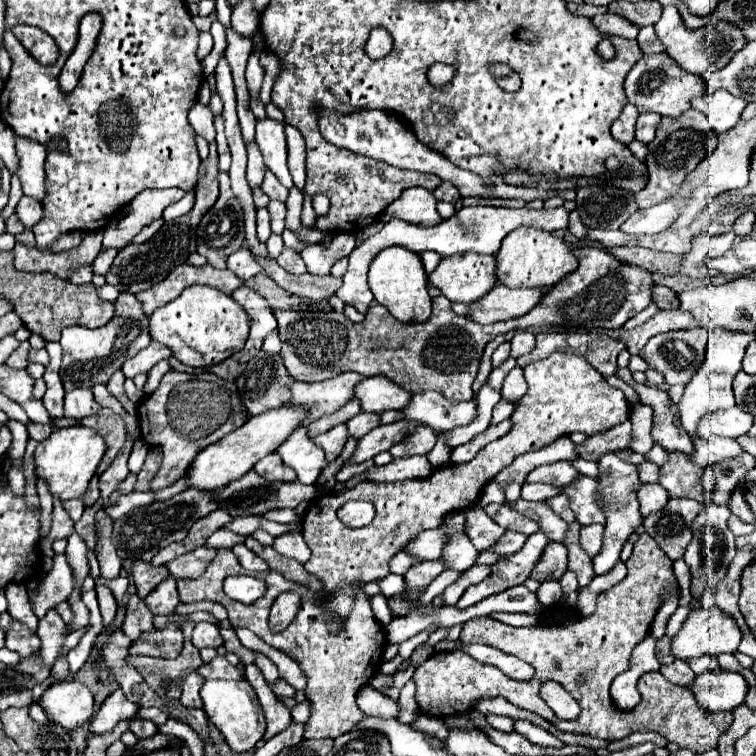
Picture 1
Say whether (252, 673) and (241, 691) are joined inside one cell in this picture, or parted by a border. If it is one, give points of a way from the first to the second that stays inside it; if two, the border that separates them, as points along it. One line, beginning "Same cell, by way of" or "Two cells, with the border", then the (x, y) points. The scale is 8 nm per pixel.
Two cells, with the border (245, 679), (250, 683), (254, 692), (256, 692), (262, 712), (264, 713), (266, 731), (263, 741)

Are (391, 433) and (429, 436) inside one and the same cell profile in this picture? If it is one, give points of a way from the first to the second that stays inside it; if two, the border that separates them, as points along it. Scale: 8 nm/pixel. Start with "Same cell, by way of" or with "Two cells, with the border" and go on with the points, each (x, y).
Two cells, with the border (390, 451), (390, 448), (400, 440), (403, 440), (403, 437), (413, 427), (417, 426), (417, 423)

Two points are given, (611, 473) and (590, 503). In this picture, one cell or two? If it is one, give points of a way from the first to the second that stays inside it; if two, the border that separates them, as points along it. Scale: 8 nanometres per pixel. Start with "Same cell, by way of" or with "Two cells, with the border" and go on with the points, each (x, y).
Two cells, with the border (598, 479), (599, 497), (601, 497), (601, 503), (603, 503), (603, 505), (605, 506), (606, 525), (604, 526)

